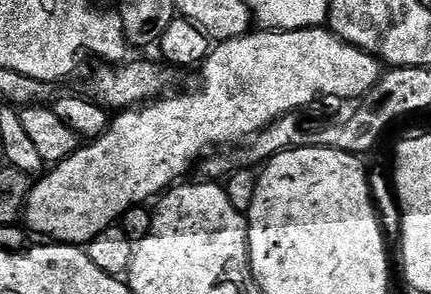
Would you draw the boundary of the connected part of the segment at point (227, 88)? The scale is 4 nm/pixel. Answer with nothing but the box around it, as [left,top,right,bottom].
[24,29,380,245]

